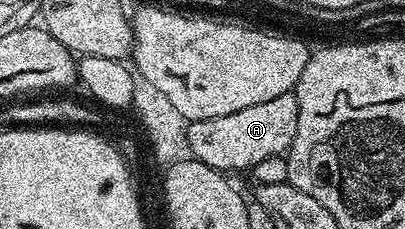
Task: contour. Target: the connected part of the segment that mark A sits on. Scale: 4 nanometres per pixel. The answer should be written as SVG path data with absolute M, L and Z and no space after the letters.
M290 92L275 96L275 100L266 100L263 104L251 104L251 108L239 108L239 112L231 112L227 116L189 122L186 134L192 157L198 162L222 172L249 172L255 164L259 164L259 160L267 160L267 156L284 155L295 140L298 124L297 95Z

